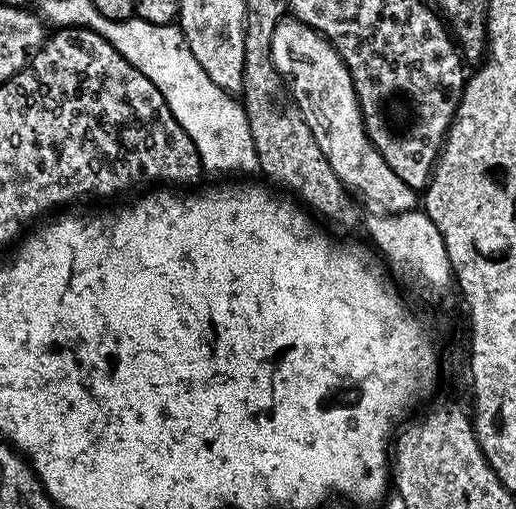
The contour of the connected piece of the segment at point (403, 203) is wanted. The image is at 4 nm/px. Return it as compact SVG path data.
M286 16L279 20L279 24L275 24L275 36L271 36L271 56L275 60L275 68L287 83L288 93L295 105L301 109L303 120L307 120L307 128L311 128L311 136L315 136L315 144L323 148L323 156L327 156L327 164L331 164L335 176L339 176L346 190L352 192L358 199L361 197L363 201L370 202L373 205L370 207L387 214L418 209L418 191L403 184L403 180L399 180L399 176L391 172L387 160L383 160L383 156L379 156L379 152L371 144L363 124L351 72L345 67L345 61L341 59L339 52L335 52L333 45L318 30L311 29L295 17Z

